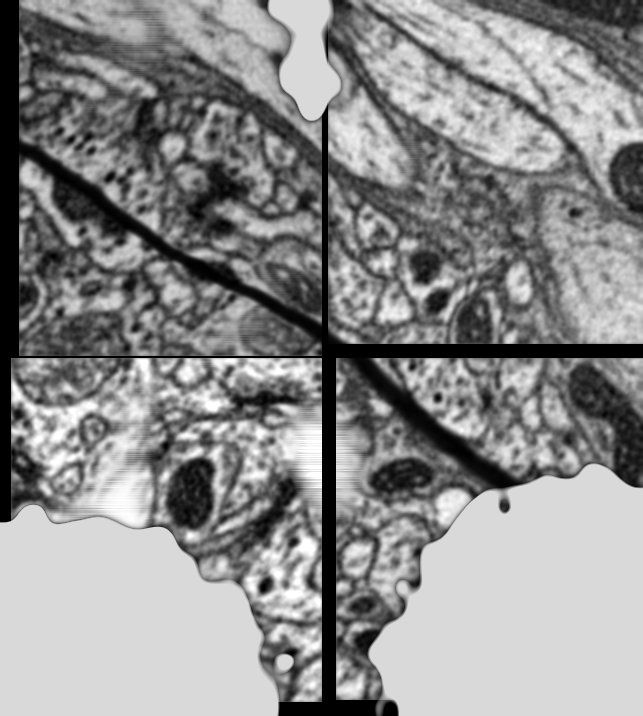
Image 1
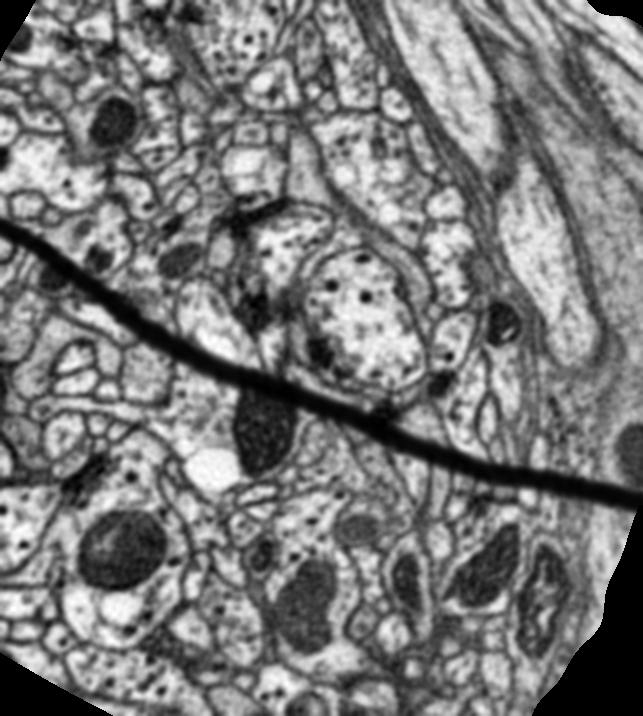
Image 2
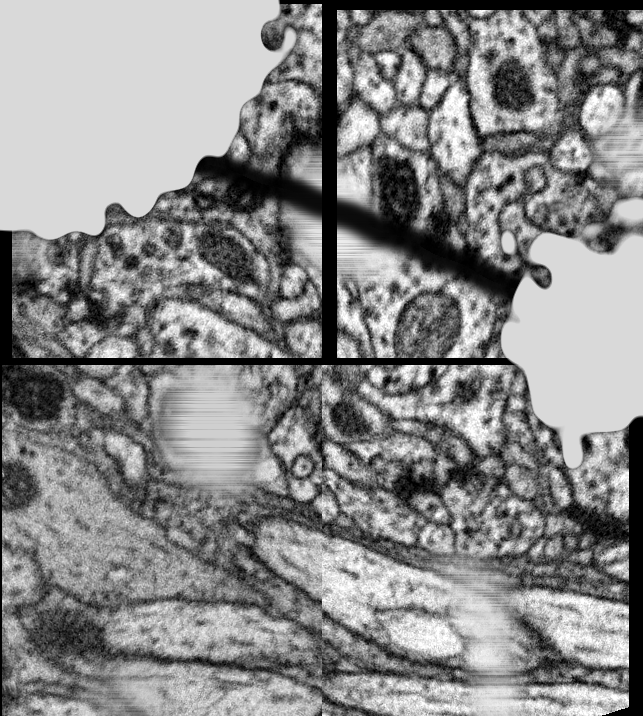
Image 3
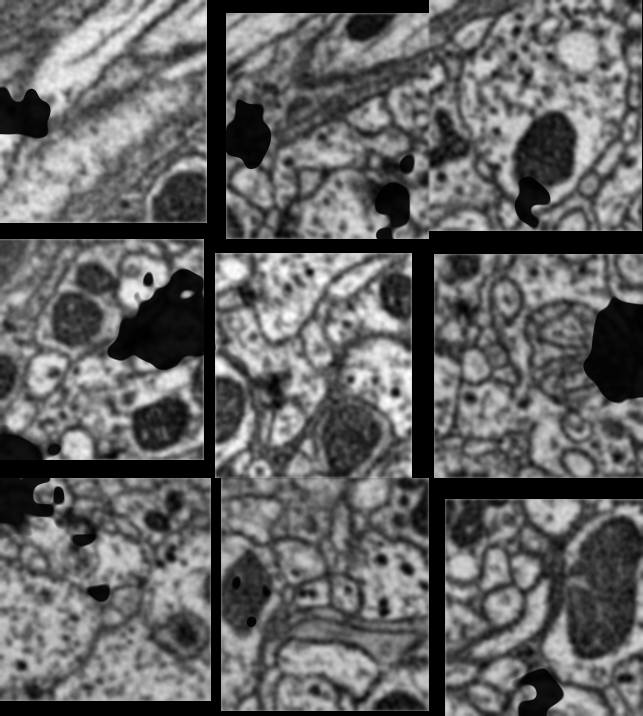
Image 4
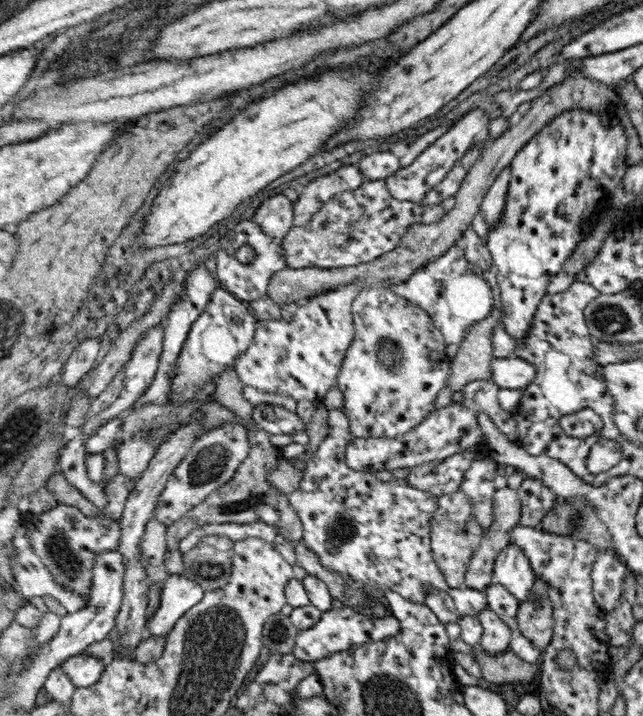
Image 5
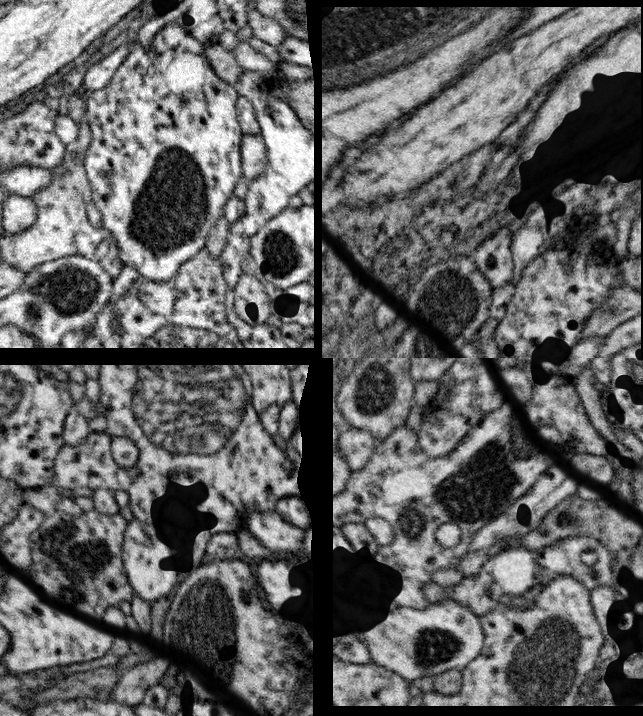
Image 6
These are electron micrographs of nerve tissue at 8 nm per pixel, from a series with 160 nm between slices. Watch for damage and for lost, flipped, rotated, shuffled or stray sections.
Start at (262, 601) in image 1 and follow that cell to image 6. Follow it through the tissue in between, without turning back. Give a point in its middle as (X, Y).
(51, 620)

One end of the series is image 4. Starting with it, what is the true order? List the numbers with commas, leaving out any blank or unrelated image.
4, 6, 1, 3, 5, 2

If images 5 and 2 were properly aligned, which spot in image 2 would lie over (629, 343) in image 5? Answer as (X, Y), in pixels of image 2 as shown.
(83, 119)

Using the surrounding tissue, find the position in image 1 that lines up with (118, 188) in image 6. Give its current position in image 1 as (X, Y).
(131, 200)

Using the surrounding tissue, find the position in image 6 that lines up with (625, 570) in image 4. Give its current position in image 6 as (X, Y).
(228, 635)

